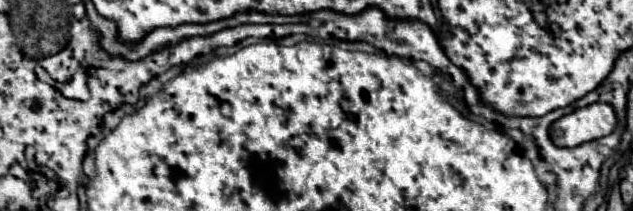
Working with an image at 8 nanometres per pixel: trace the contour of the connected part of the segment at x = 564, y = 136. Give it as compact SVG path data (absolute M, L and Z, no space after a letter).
M591 103L557 119L551 127L551 139L559 147L577 147L609 135L615 125L617 115L609 103Z

